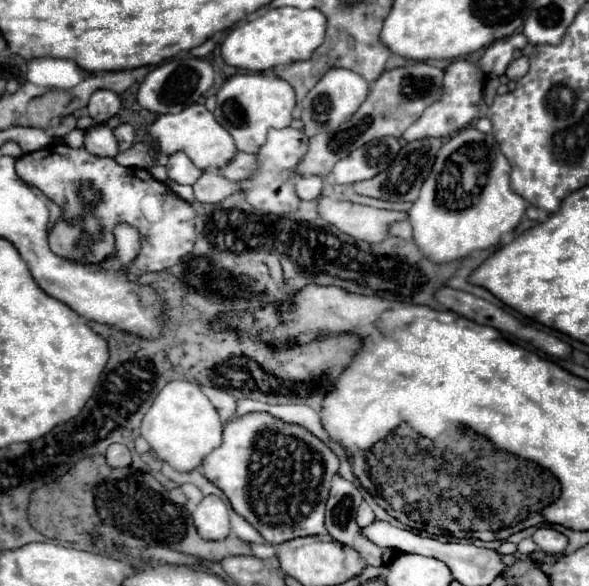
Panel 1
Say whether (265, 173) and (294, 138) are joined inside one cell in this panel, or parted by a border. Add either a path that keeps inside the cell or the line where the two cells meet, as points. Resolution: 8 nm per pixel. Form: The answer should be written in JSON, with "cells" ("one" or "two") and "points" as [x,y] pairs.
{"cells":"one","points":[[276,155]]}

